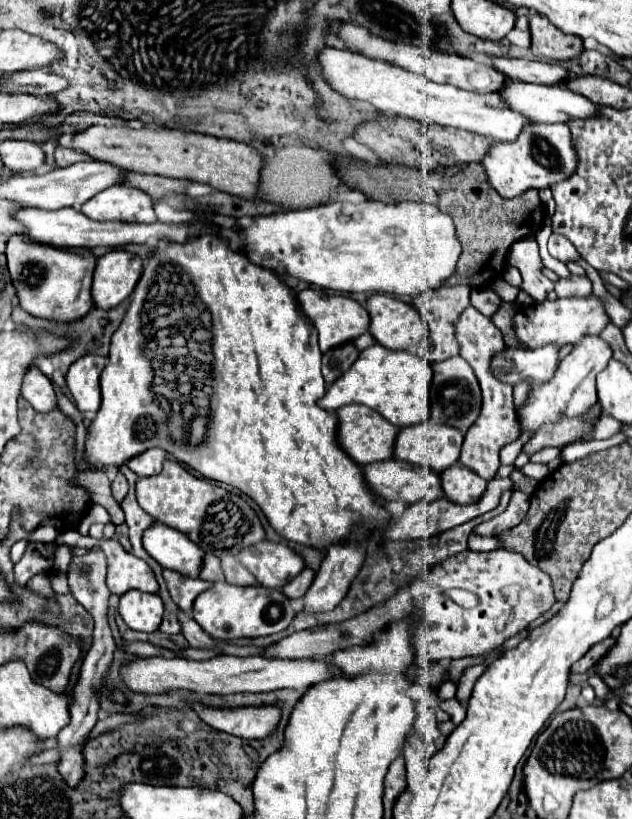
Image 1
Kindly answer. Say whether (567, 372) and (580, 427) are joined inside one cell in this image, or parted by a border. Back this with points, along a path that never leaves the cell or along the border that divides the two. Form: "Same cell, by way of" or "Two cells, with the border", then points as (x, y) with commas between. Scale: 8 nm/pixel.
Two cells, with the border (531, 436), (538, 433), (544, 425), (558, 424), (563, 418), (575, 419), (576, 417), (586, 416), (600, 403)

